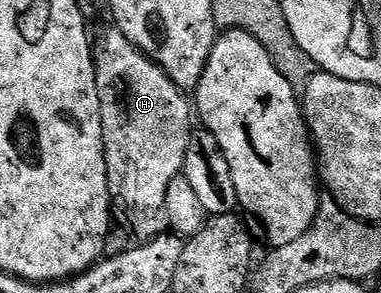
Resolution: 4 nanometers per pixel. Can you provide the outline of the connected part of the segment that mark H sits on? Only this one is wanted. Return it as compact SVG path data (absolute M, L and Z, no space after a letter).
M114 25L108 27L108 31L101 32L94 40L93 54L95 57L95 76L97 77L97 97L101 101L103 152L105 153L105 165L107 166L109 193L111 194L111 210L114 218L122 221L136 240L146 241L148 239L155 239L168 230L165 209L166 193L168 192L169 183L178 175L183 174L183 163L187 160L187 146L193 134L193 126L191 127L191 119L193 123L193 107L189 102L188 96L187 99L183 96L186 95L184 88L178 87L151 58L145 53L141 53L141 49L137 49L137 45L133 45L133 43L129 41L129 37L125 37L125 33L121 33L118 27Z

